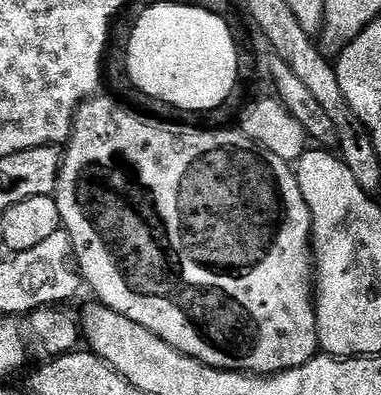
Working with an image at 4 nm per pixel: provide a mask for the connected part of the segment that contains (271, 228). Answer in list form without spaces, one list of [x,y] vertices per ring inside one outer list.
[[[94,97],[87,99],[85,104],[77,110],[77,119],[73,122],[73,131],[70,133],[67,146],[63,151],[61,161],[61,172],[57,182],[57,208],[61,218],[61,227],[71,237],[73,241],[73,253],[78,271],[86,288],[90,287],[98,295],[100,302],[112,311],[118,311],[123,317],[135,321],[135,325],[143,325],[155,337],[167,341],[175,350],[183,355],[189,355],[197,359],[200,363],[206,363],[209,367],[218,367],[221,371],[239,371],[250,375],[275,375],[279,371],[290,371],[307,361],[311,361],[314,355],[318,354],[319,344],[317,342],[317,308],[315,306],[315,260],[311,254],[311,240],[313,237],[313,218],[309,212],[307,201],[303,201],[303,193],[299,189],[296,170],[290,164],[285,163],[275,153],[271,153],[266,147],[260,147],[255,141],[251,141],[240,129],[202,129],[200,126],[194,127],[172,127],[169,123],[160,123],[157,119],[144,119],[141,115],[136,115],[133,111],[128,111],[121,103],[116,103],[113,99],[101,99]]]

